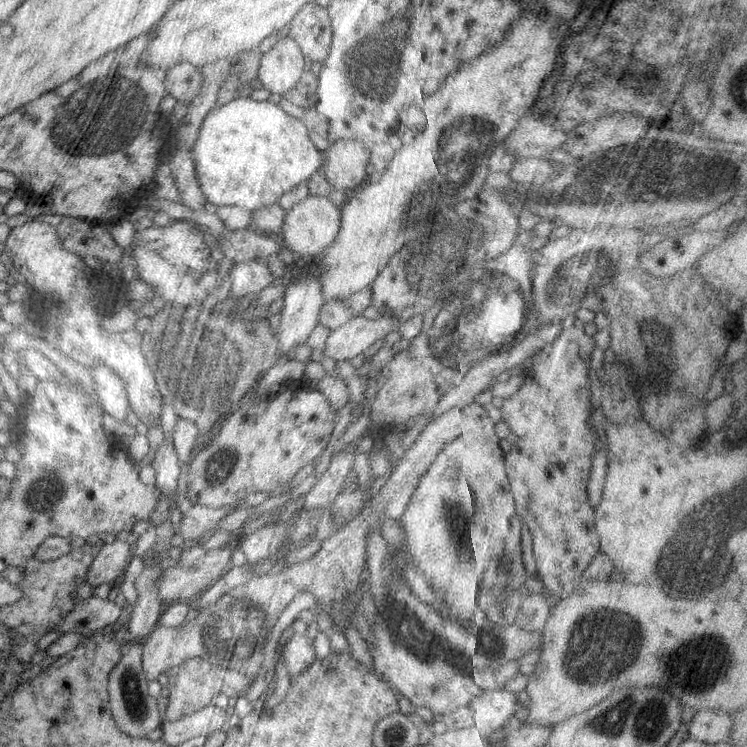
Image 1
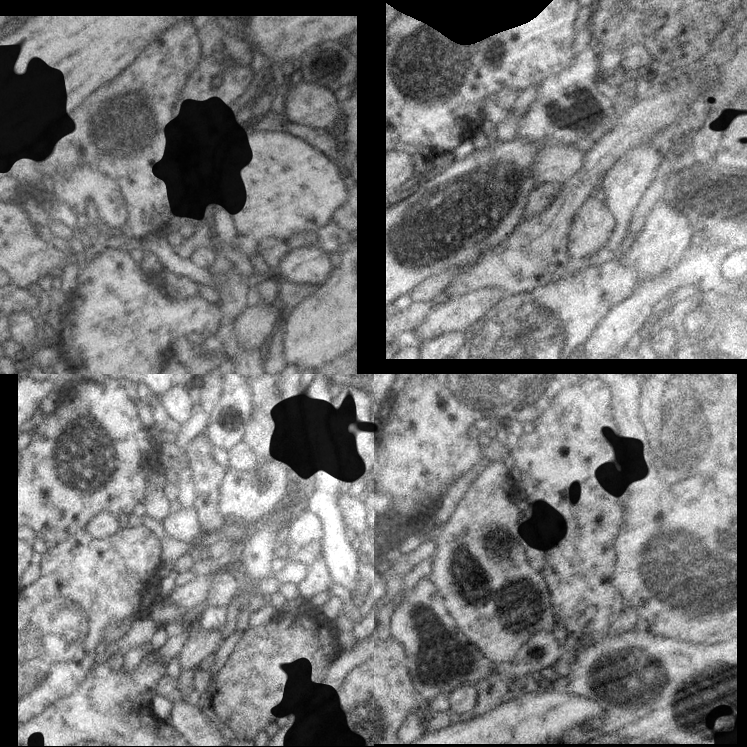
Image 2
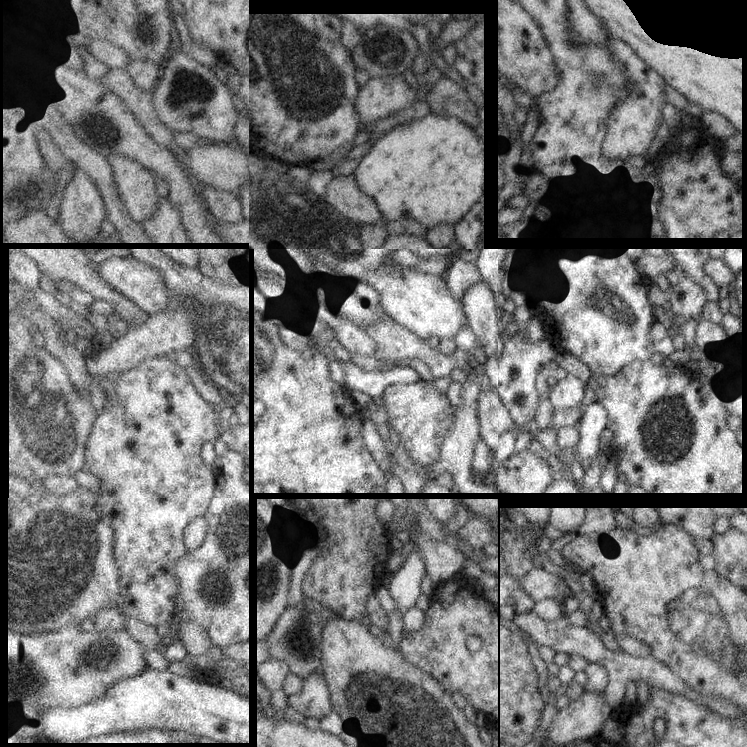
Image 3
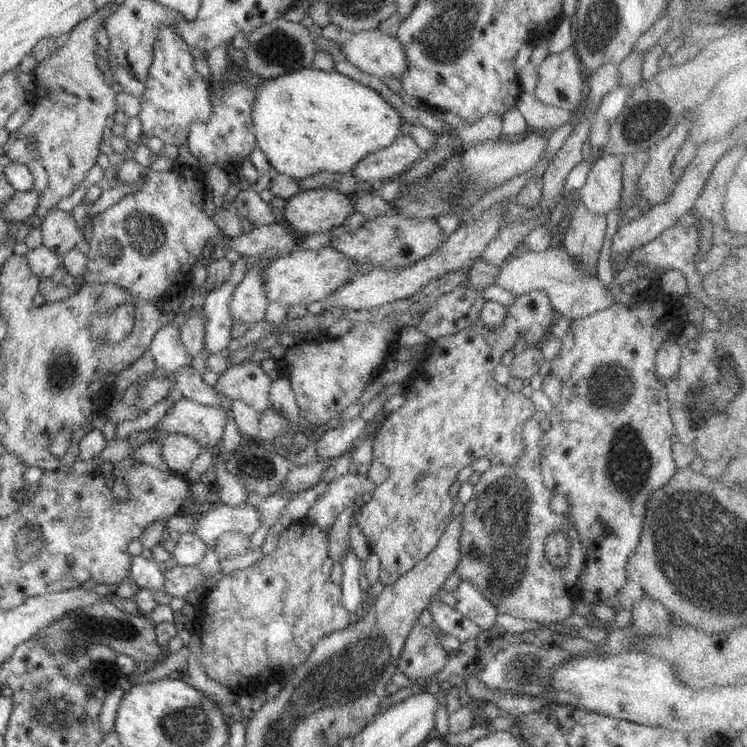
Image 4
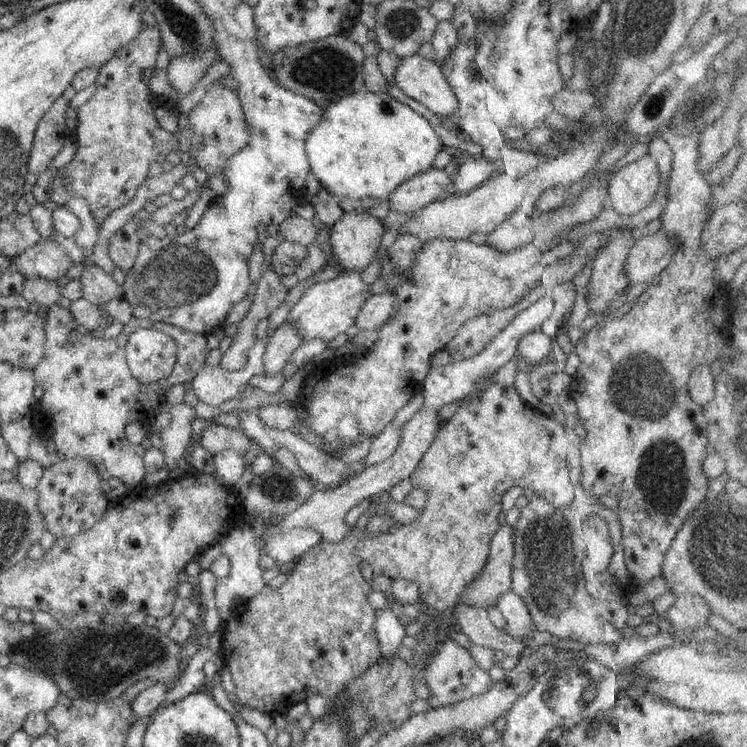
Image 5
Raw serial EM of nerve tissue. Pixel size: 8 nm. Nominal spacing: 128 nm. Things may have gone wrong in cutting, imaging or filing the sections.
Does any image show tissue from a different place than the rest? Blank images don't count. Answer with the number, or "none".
none

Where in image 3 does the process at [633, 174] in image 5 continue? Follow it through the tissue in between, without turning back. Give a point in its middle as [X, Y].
[136, 186]

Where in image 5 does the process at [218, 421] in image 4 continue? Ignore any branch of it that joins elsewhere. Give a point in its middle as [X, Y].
[216, 439]

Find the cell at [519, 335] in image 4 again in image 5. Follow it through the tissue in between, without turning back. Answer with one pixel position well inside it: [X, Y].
[313, 635]

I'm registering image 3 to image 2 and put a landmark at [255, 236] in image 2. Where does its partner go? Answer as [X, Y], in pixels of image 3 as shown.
[451, 219]

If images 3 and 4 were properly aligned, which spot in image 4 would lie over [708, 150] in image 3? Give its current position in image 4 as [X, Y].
[51, 83]

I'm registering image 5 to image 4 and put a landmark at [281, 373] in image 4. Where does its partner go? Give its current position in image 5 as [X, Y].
[322, 397]

